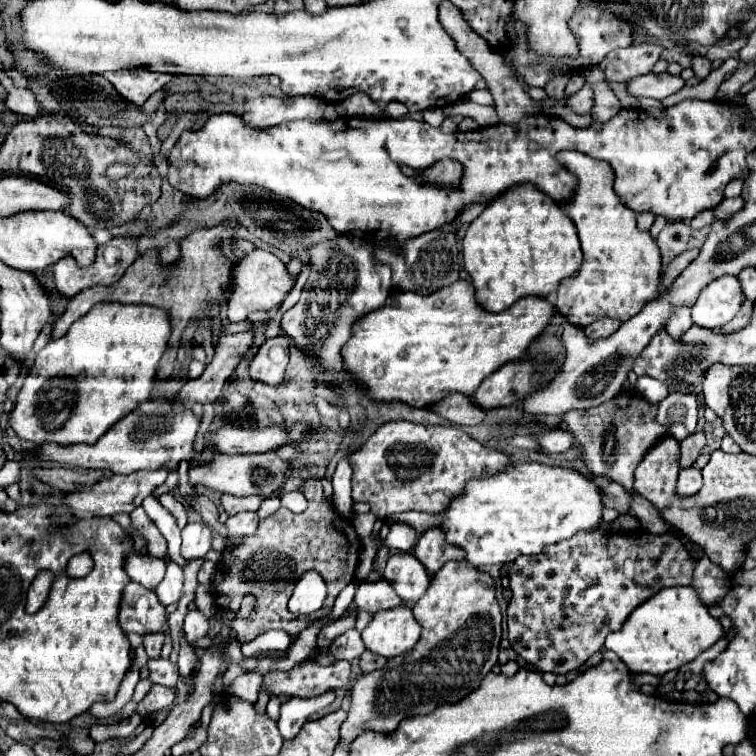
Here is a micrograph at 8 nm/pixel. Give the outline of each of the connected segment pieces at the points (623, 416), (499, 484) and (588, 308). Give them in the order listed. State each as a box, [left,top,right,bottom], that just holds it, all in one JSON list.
[[557,393,667,493],[441,461,603,567],[555,151,661,327]]

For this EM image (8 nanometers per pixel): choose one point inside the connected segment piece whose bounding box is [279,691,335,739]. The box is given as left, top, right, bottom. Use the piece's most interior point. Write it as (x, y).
(294, 712)

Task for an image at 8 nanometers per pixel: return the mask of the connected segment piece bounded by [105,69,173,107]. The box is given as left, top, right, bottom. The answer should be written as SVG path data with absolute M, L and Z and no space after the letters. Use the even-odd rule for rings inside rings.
M133 69L133 71L115 71L115 73L105 73L105 77L113 83L113 87L117 89L117 93L141 107L149 95L153 95L155 91L159 91L165 83L169 83L173 79L173 75L165 75L165 73L153 73L147 69Z

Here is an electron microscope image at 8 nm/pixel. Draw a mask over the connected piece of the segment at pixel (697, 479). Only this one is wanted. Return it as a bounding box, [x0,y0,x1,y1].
[677,467,703,497]

